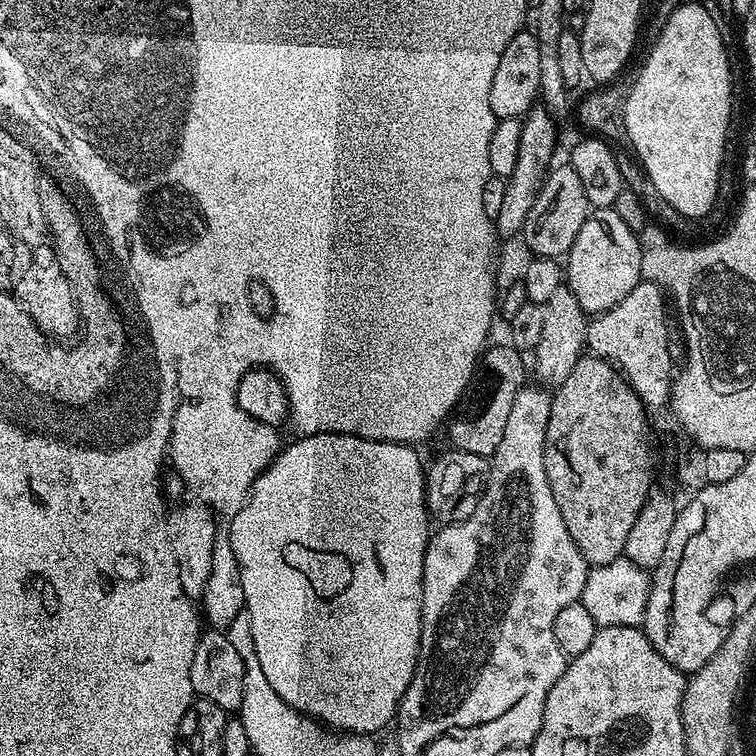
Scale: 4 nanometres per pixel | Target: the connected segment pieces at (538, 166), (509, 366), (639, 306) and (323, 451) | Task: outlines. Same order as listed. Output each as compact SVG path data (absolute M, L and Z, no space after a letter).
M544 106L529 108L526 119L521 123L522 134L518 142L518 162L514 162L514 170L506 178L502 206L497 216L494 217L497 233L501 237L512 236L515 232L517 235L524 227L530 206L534 206L536 196L544 184L544 178L554 164L552 159L556 156L556 124L558 124L557 117Z
M493 343L487 347L478 365L480 369L498 376L486 402L484 402L484 398L461 396L460 403L456 405L450 417L450 423L447 425L447 428L449 427L448 436L453 440L451 443L455 447L485 458L490 458L494 454L494 450L498 450L498 442L502 442L502 430L506 430L510 410L514 410L514 398L526 384L526 380L524 380L525 357L516 348L513 348L511 343L503 343L496 345Z
M641 282L637 284L634 290L630 290L630 294L626 296L618 304L611 308L609 312L601 312L595 317L588 325L588 339L586 341L587 347L591 350L593 355L600 357L601 359L606 359L610 361L619 371L622 373L628 384L631 385L633 390L635 390L638 395L640 395L641 400L644 401L645 405L649 409L660 408L663 404L667 405L670 400L670 376L668 380L668 324L664 321L664 296L660 293L660 288L656 284L647 284L647 282Z
M314 432L302 436L302 452L297 452L294 448L285 447L280 453L278 463L275 466L274 474L261 472L256 483L252 485L251 493L244 505L240 508L240 513L230 522L230 539L232 548L236 552L236 561L240 567L240 585L244 591L244 608L246 616L248 612L248 628L252 631L252 648L256 651L256 660L259 671L273 681L289 680L292 684L301 684L304 688L313 688L316 692L321 692L324 696L329 696L332 700L337 700L340 704L349 704L356 711L356 716L360 719L360 724L365 733L376 734L379 728L384 728L393 723L396 707L400 704L400 699L404 696L408 684L412 681L412 675L416 672L416 660L420 657L420 611L422 610L422 598L424 597L424 554L428 548L430 539L430 527L428 528L429 513L426 511L424 502L424 474L425 467L421 464L420 456L415 447L406 444L388 444L385 440L367 440L361 436L347 436L341 432Z

